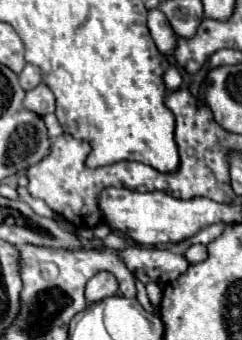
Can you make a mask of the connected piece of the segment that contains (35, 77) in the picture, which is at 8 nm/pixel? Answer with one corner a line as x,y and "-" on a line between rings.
26,65
24,71
20,73
20,85
22,85
22,89
24,89
24,91
34,89
34,87
40,85
40,83
42,83
42,73
40,73
40,69
38,69
36,65

